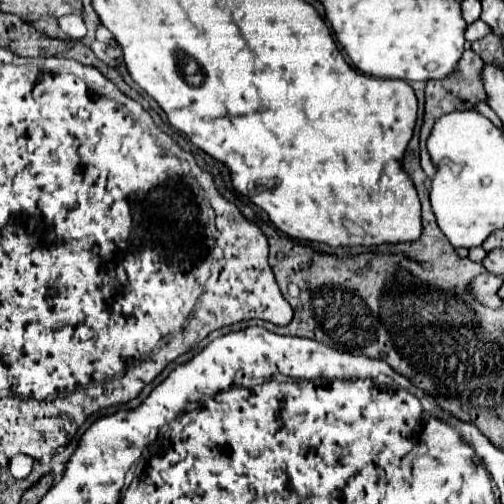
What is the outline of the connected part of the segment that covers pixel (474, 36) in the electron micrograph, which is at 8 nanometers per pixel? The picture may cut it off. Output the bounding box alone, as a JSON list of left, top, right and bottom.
[465,20,489,42]

